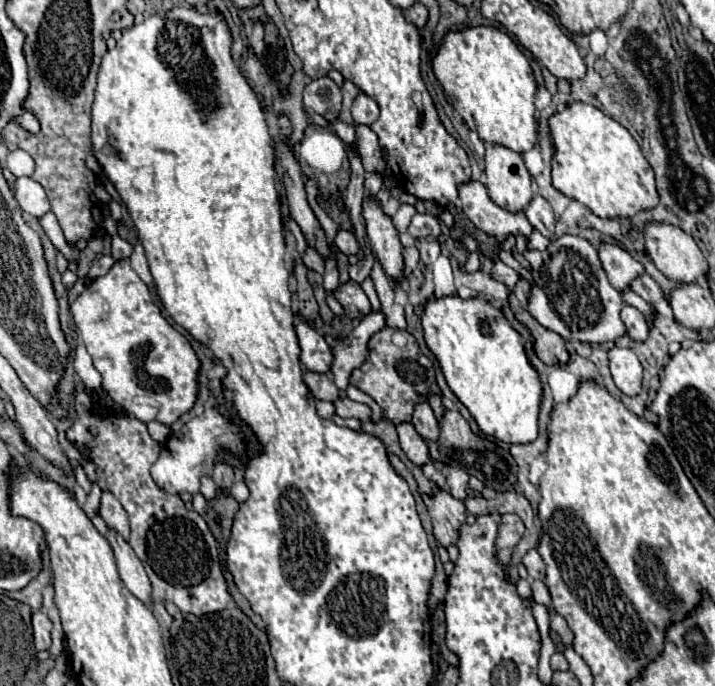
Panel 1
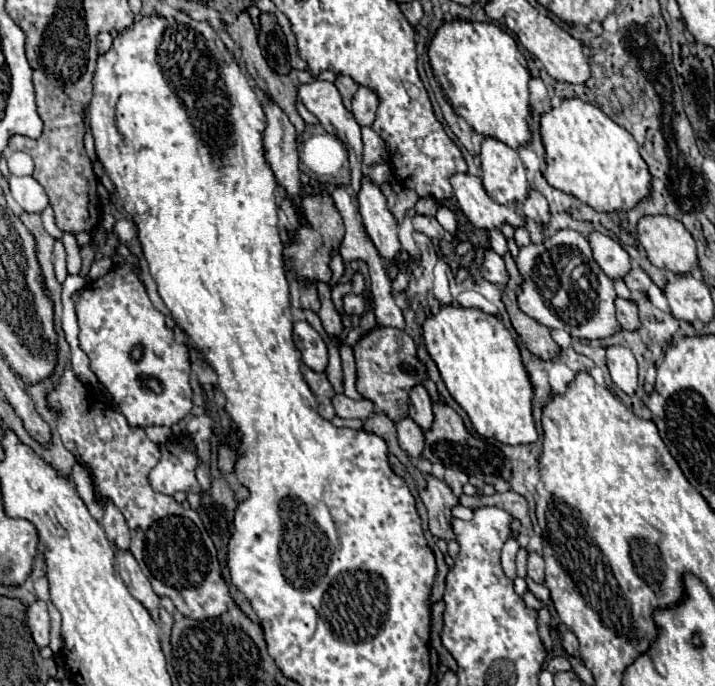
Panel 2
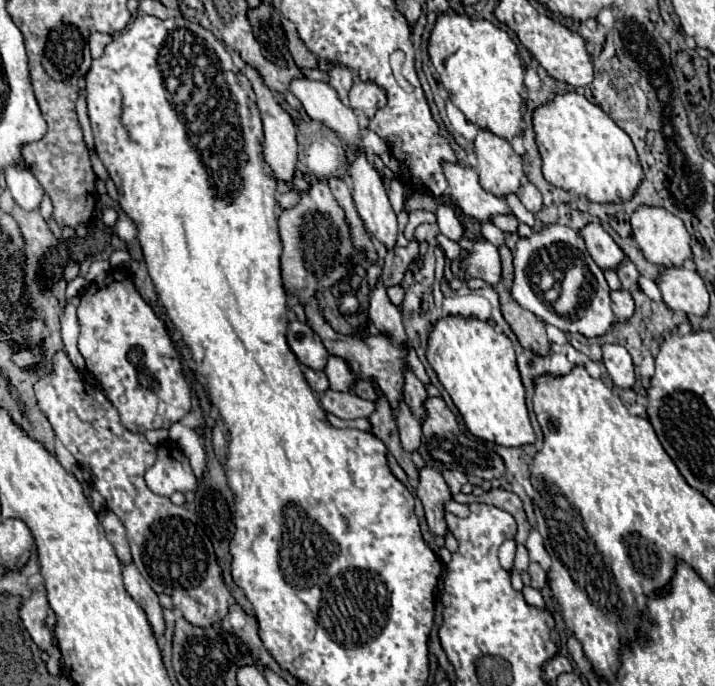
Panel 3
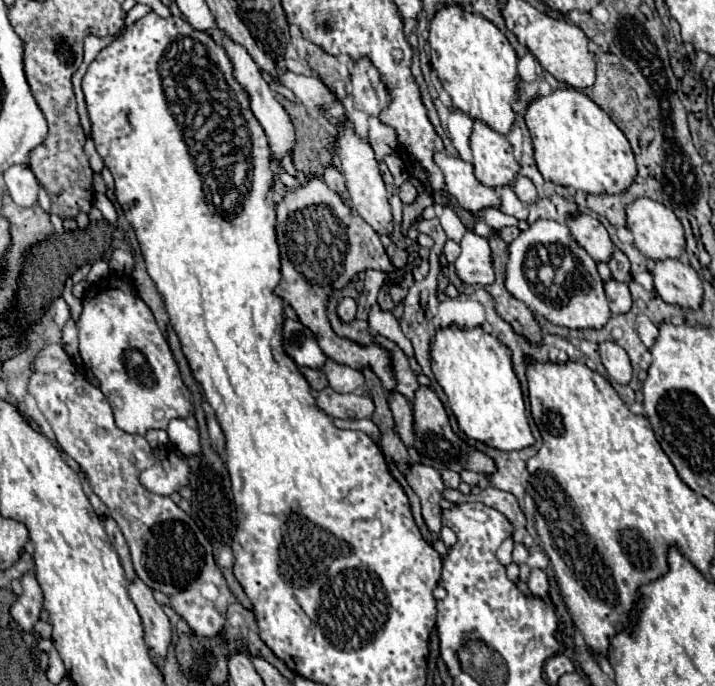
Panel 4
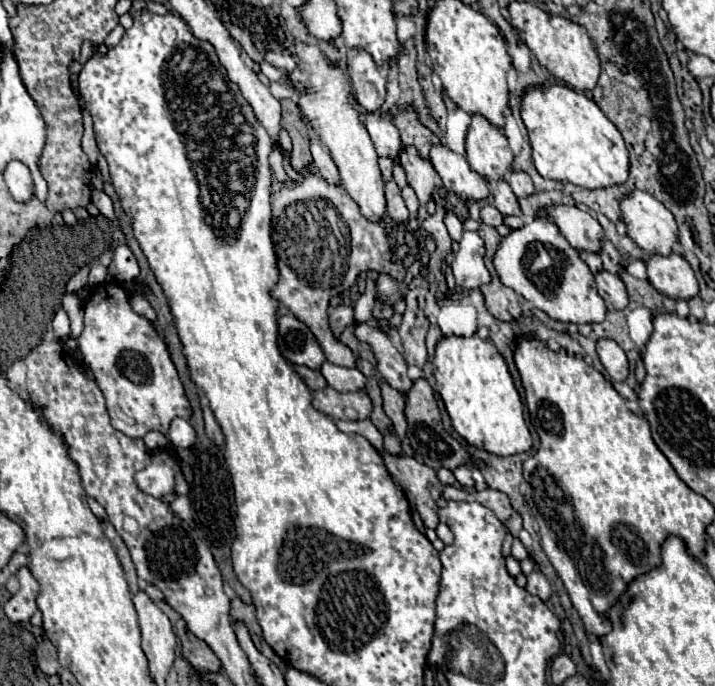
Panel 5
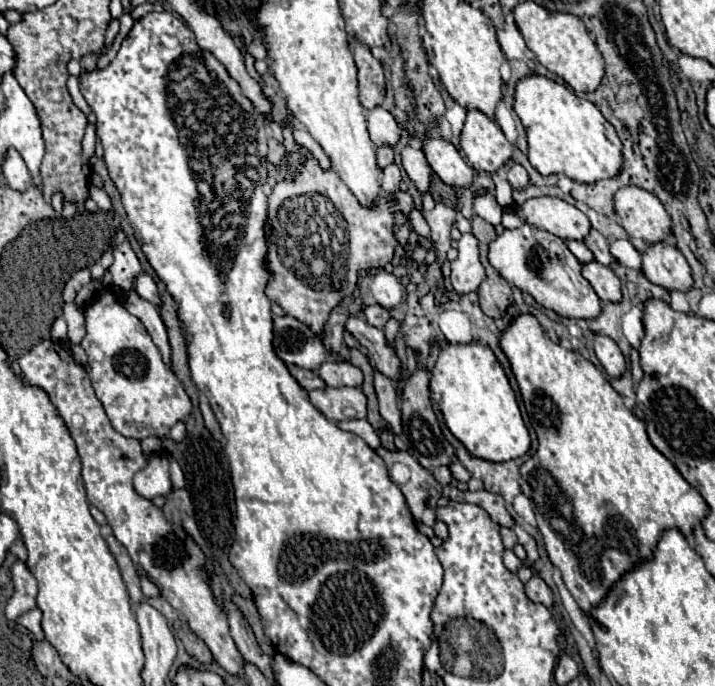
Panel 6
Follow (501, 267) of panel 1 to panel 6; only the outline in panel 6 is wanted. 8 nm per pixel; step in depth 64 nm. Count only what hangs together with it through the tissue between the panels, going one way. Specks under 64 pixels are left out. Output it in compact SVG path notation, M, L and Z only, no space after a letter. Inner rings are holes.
M462 234L458 240L458 258L452 262L452 286L458 294L478 290L486 278L484 266L480 262L478 238L474 234Z

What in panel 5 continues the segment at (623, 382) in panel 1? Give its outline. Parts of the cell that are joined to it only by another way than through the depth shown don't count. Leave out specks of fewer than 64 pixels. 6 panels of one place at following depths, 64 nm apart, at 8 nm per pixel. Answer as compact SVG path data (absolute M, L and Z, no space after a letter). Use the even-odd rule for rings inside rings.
M608 338L598 340L596 348L598 348L600 362L604 364L610 378L626 380L628 378L628 358L626 358L624 350L614 340L608 340Z

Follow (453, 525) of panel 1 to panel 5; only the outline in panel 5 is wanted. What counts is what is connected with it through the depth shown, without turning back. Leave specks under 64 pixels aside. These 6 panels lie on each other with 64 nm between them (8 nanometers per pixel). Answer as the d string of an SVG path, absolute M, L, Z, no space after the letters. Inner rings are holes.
M380 452L380 454L384 458L388 472L394 476L394 480L408 492L410 500L416 504L416 510L422 516L426 528L436 530L438 526L436 500L442 496L442 490L444 490L436 472L430 466L416 462L410 456L392 456L386 452Z

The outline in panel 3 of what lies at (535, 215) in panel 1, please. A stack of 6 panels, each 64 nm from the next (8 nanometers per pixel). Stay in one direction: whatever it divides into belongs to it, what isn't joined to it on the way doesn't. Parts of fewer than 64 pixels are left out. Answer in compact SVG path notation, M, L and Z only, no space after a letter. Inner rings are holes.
M522 180L522 190L518 192L518 198L522 200L522 204L526 206L528 212L536 214L538 210L542 210L542 194L528 182L528 180Z

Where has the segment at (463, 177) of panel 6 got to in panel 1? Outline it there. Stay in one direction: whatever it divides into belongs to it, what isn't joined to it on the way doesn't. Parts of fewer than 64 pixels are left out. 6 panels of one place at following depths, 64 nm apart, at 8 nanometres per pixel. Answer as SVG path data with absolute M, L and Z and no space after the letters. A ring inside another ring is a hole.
M480 182L460 186L460 200L464 214L472 220L472 224L478 230L494 236L498 242L504 242L508 236L530 238L534 230L524 214L512 214L494 204Z

